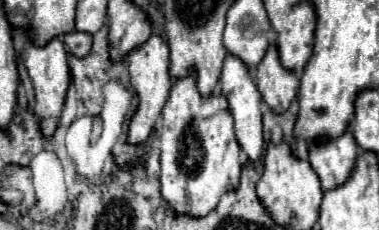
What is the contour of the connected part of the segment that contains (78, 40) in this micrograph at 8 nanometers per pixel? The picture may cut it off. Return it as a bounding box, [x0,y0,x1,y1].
[63,30,91,56]

